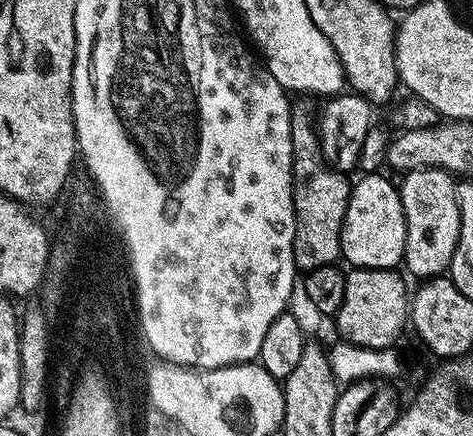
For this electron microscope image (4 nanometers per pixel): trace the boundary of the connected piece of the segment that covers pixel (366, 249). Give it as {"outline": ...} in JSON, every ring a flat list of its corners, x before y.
{"outline":[[363,176,351,186,349,206,341,230,341,256,356,268,396,267,403,259,407,223,403,213,403,198,398,187,384,176]]}

